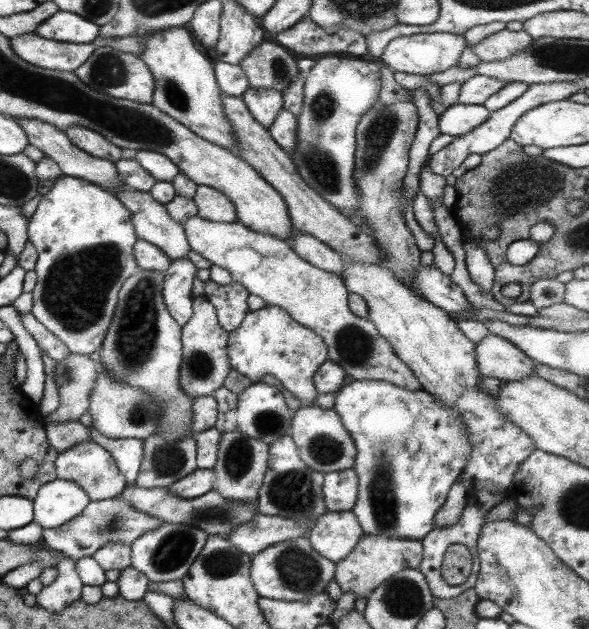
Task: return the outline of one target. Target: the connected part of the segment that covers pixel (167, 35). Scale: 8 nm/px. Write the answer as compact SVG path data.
M183 27L158 28L152 32L136 30L136 35L144 37L144 48L136 57L144 61L154 79L150 104L196 136L236 153L237 143L230 133L224 109L220 106L221 92L216 84L213 65L208 55L196 49L188 31Z

